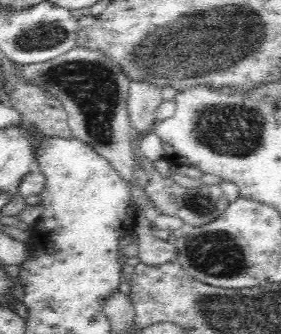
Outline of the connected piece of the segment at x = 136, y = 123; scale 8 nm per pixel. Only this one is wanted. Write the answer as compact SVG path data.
M131 81L126 99L131 129L140 136L153 132L153 125L157 122L155 111L161 103L161 88L144 81Z

